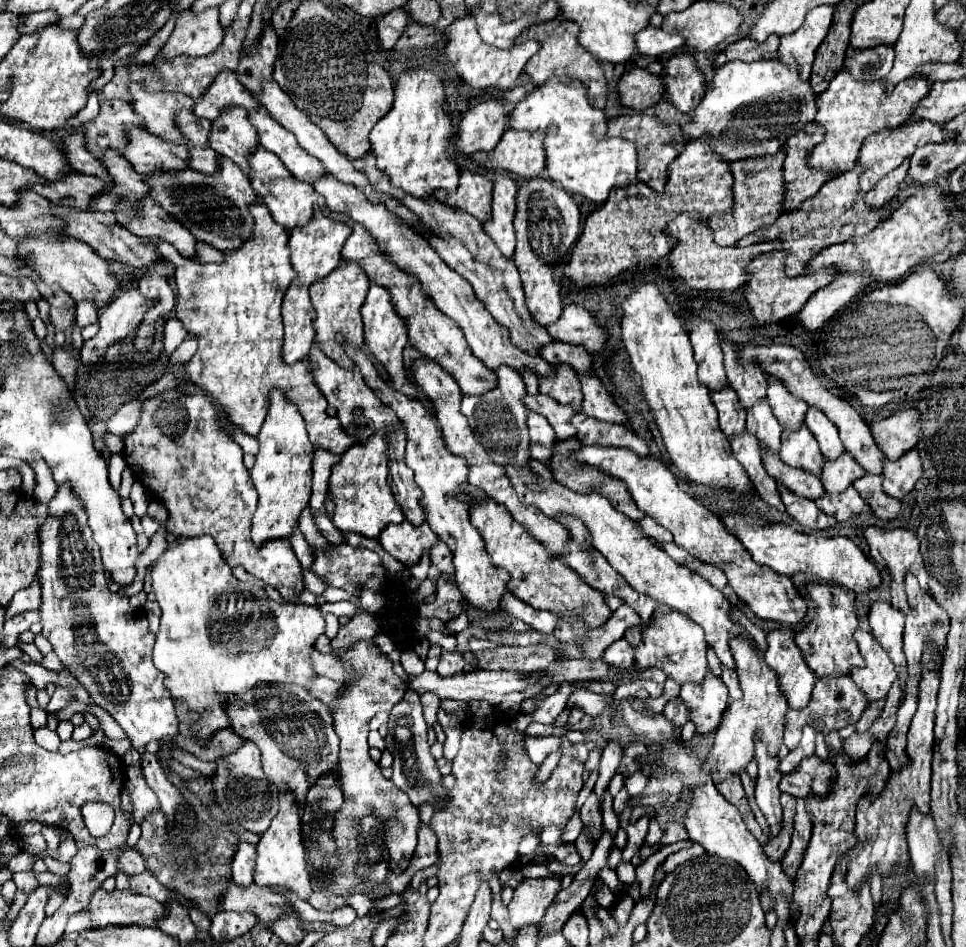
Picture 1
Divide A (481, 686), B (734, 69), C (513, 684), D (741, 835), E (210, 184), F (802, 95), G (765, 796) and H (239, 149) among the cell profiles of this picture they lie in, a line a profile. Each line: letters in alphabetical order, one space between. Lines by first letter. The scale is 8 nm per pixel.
A C
B F
D
E
G
H

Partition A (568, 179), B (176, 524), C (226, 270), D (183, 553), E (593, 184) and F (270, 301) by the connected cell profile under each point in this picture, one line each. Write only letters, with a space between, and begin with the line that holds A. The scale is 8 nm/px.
A E
B
C F
D

